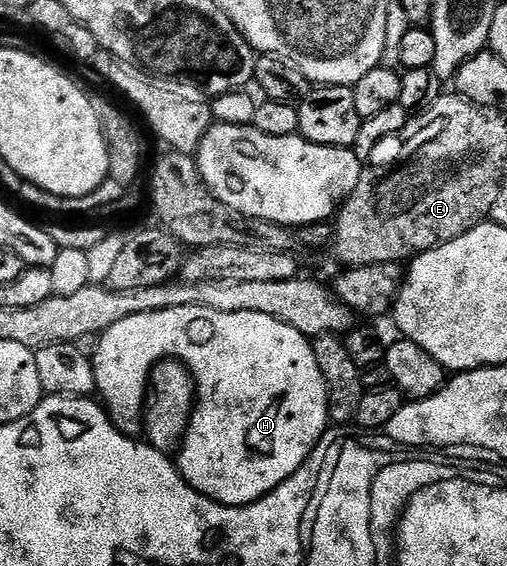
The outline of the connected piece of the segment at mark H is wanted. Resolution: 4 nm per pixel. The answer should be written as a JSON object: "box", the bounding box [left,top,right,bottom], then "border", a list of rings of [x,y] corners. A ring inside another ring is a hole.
{"box":[92,306,330,506],"border":[[[183,306],[182,308],[166,308],[158,312],[142,312],[138,316],[126,316],[126,320],[118,320],[110,328],[106,328],[100,335],[98,352],[94,352],[92,367],[96,381],[96,394],[102,403],[108,419],[122,431],[123,434],[136,436],[141,433],[142,419],[146,409],[146,395],[150,390],[152,370],[165,360],[183,362],[192,373],[192,380],[196,384],[196,400],[192,407],[192,418],[184,433],[184,440],[178,447],[178,469],[186,484],[194,488],[202,496],[220,502],[223,506],[249,506],[260,498],[265,498],[274,488],[278,488],[306,459],[312,455],[312,450],[320,443],[330,426],[328,416],[328,385],[322,376],[322,368],[318,368],[318,360],[314,360],[311,341],[300,334],[290,324],[278,320],[274,316],[262,316],[262,312],[214,312],[210,308],[197,306]]]}

